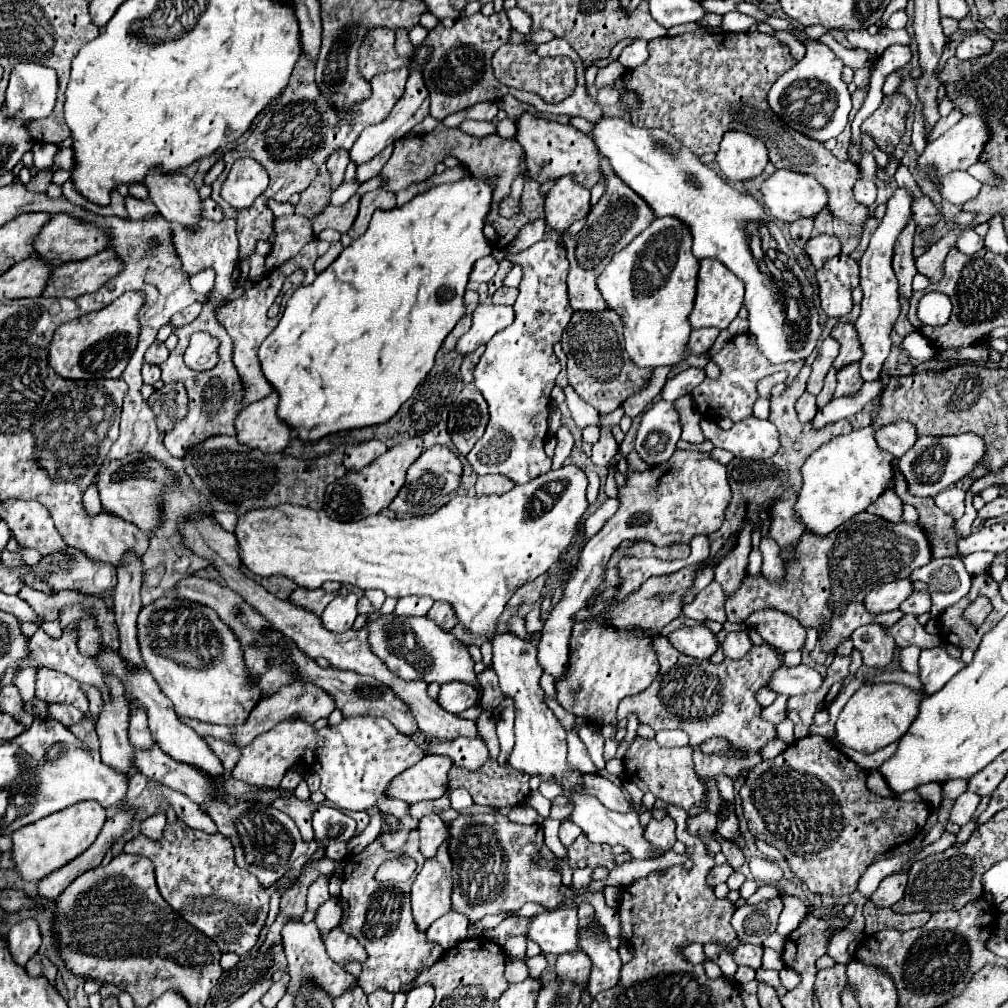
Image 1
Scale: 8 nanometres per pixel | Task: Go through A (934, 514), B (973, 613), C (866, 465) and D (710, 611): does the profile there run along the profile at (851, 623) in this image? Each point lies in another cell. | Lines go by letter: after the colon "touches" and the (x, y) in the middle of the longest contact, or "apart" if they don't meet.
A: touches (927, 538)
B: apart
C: touches (836, 527)
D: touches (724, 609)

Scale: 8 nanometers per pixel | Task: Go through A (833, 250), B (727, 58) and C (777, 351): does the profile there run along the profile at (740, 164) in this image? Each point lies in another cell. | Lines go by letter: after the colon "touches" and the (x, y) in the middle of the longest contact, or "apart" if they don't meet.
A: apart
B: touches (746, 133)
C: touches (725, 178)

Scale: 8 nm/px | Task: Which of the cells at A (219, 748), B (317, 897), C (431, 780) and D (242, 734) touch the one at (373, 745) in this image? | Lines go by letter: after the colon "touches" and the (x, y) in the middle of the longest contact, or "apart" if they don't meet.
A: touches (237, 760)
B: apart
C: touches (394, 777)
D: touches (274, 727)

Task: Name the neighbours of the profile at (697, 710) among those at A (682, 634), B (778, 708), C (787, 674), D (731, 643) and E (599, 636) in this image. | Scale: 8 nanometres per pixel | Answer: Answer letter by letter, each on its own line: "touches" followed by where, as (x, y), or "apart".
A: touches (684, 653)
B: touches (764, 719)
C: touches (771, 676)
D: touches (740, 657)
E: touches (648, 685)

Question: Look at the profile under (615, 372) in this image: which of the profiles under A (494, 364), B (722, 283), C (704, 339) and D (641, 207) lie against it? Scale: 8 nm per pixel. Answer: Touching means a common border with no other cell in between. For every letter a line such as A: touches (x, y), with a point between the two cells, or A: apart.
A: touches (566, 325)
B: apart
C: apart
D: touches (590, 311)

